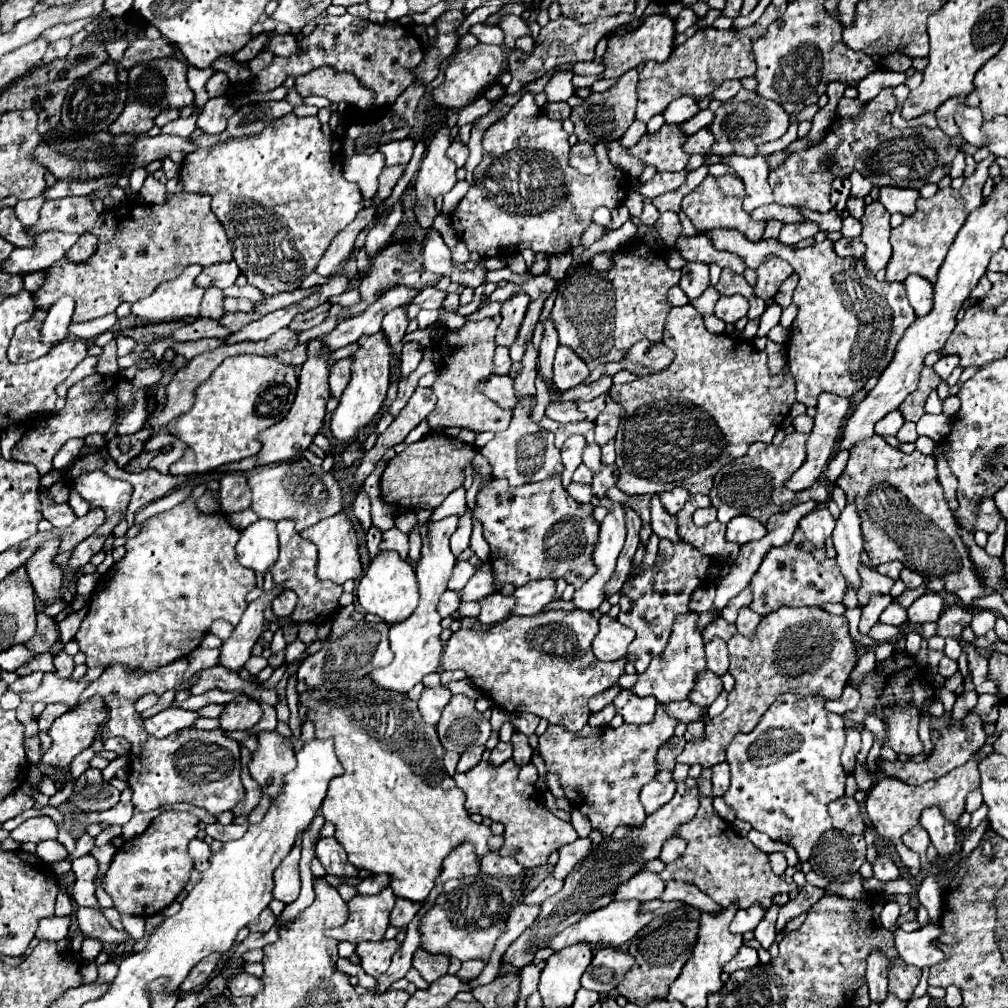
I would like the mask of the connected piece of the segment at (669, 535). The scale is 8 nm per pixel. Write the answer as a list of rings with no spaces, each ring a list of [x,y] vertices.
[[[652,495],[650,499],[650,513],[652,513],[652,531],[658,535],[658,537],[666,537],[670,541],[678,541],[678,535],[676,535],[676,517],[674,515],[668,515],[668,511],[664,509],[662,501],[658,495]]]

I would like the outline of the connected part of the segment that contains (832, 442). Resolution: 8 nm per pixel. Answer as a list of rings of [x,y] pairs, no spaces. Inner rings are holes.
[[[820,393],[818,407],[816,407],[818,413],[814,417],[814,429],[808,437],[808,457],[806,457],[804,465],[786,481],[788,489],[792,489],[792,491],[808,489],[808,485],[812,485],[816,479],[820,479],[820,475],[828,469],[828,463],[834,455],[834,449],[836,449],[836,443],[838,443],[838,437],[840,437],[840,429],[846,421],[848,409],[850,409],[850,399],[848,397],[840,397],[836,393]]]

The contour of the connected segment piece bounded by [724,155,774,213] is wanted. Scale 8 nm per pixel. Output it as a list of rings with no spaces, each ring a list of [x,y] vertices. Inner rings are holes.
[[[756,155],[756,157],[724,157],[724,163],[734,167],[738,177],[746,185],[746,197],[744,197],[744,211],[752,213],[754,209],[768,205],[774,201],[774,191],[768,185],[768,157]]]

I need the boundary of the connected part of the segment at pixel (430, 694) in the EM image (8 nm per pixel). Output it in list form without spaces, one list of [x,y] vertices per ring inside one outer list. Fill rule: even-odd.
[[[434,687],[434,689],[424,689],[422,697],[418,699],[418,709],[422,713],[422,719],[428,721],[430,725],[436,725],[440,721],[440,713],[444,709],[444,705],[448,705],[452,693],[448,689]]]

